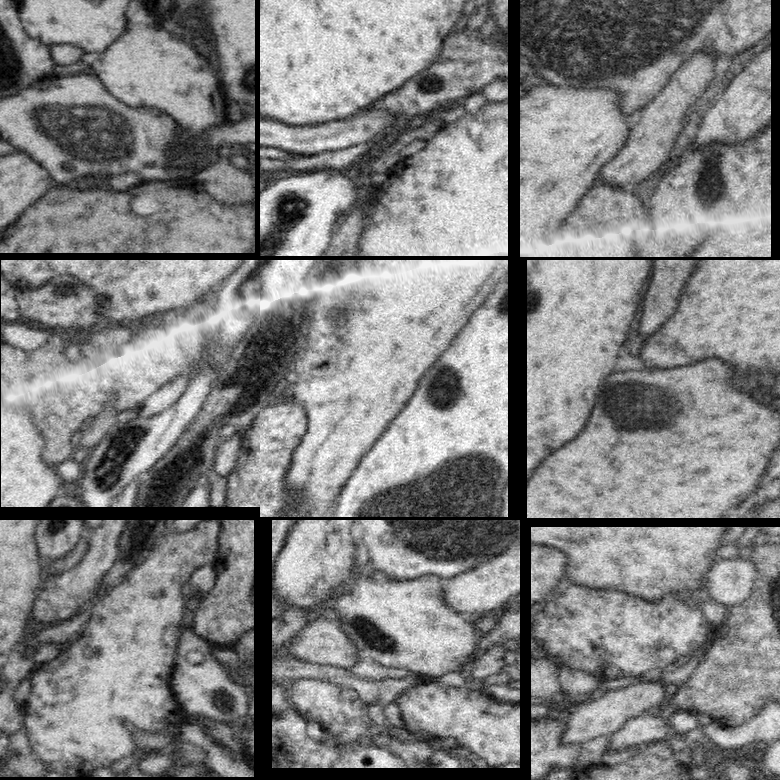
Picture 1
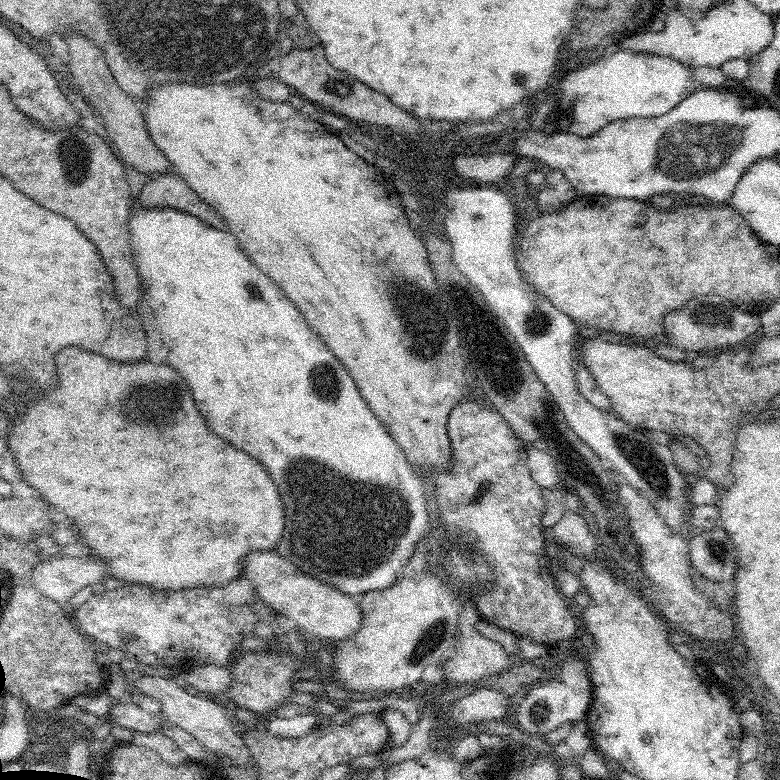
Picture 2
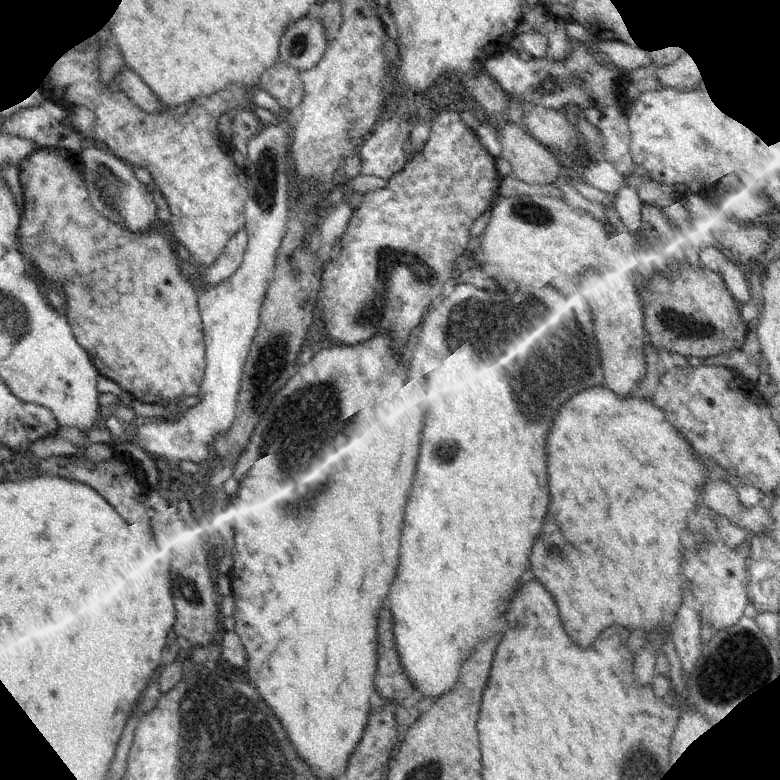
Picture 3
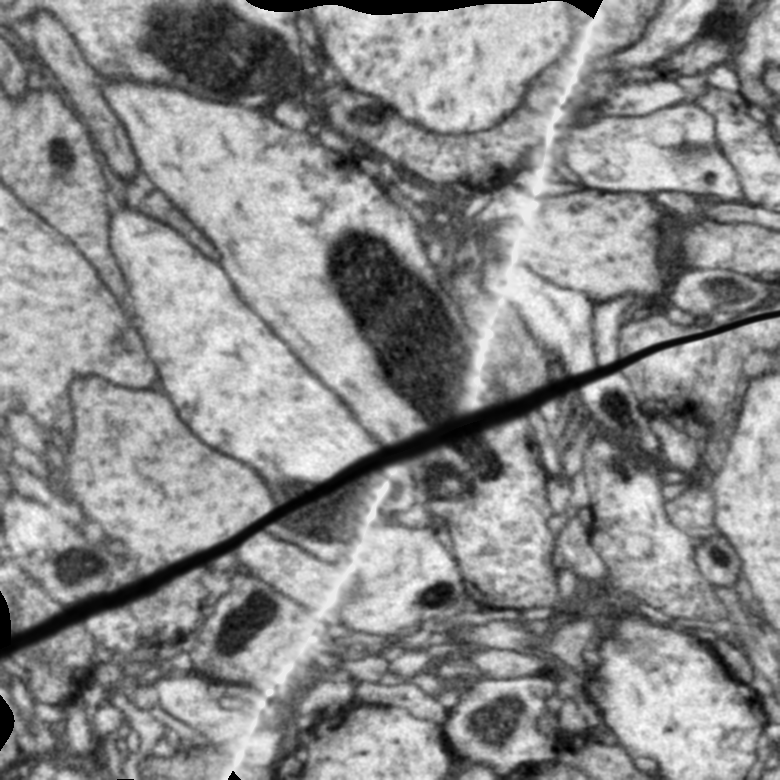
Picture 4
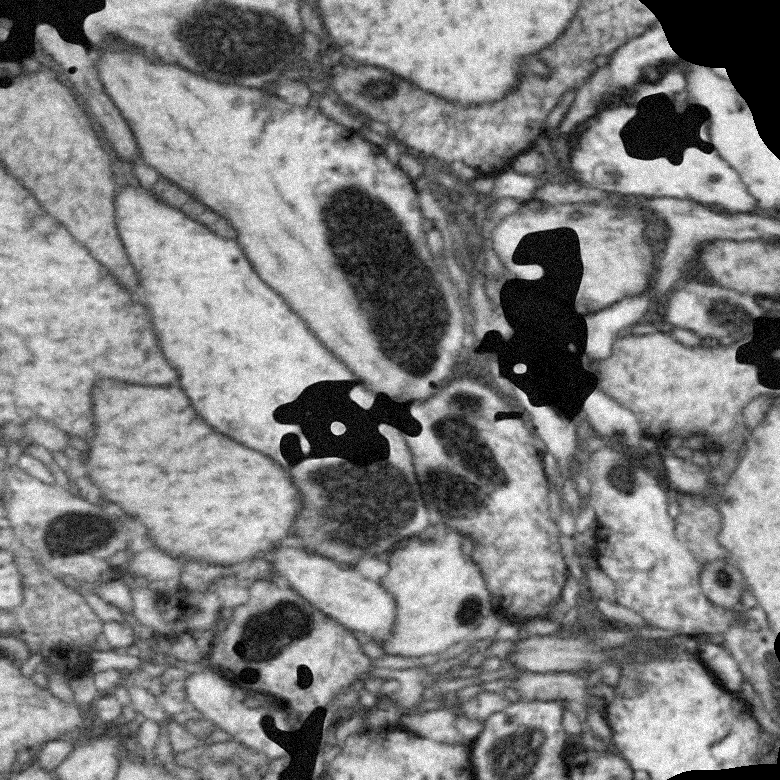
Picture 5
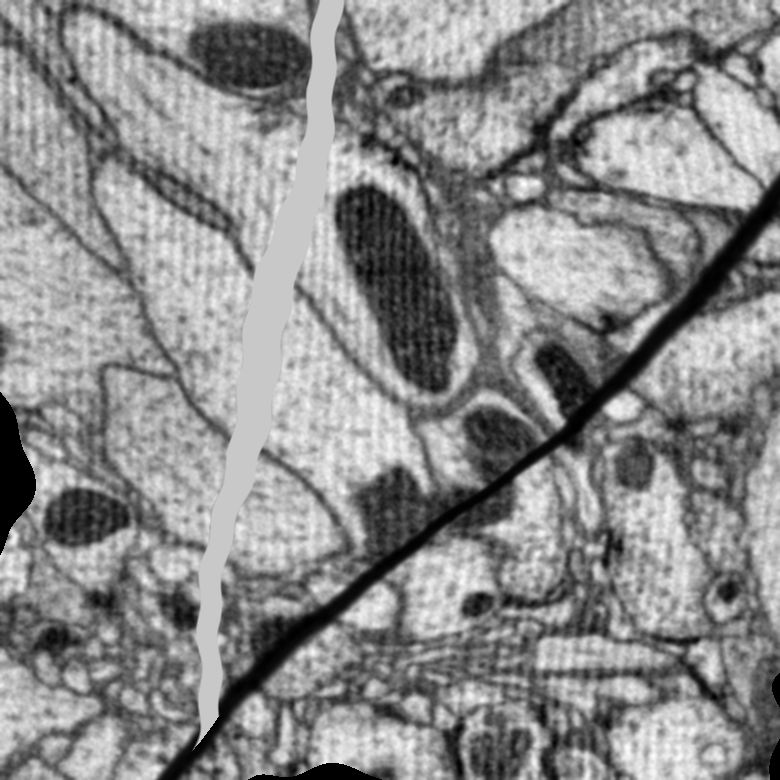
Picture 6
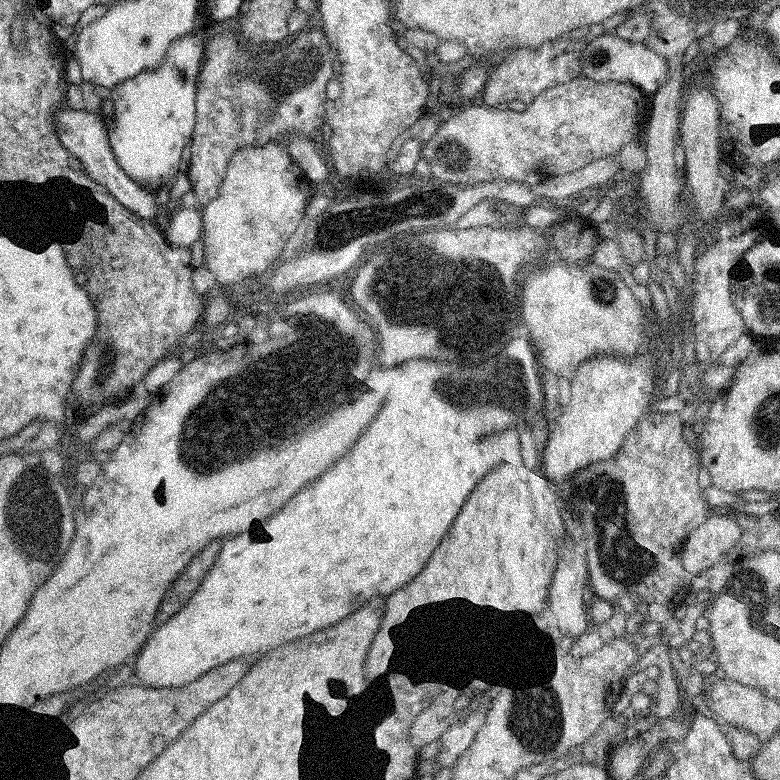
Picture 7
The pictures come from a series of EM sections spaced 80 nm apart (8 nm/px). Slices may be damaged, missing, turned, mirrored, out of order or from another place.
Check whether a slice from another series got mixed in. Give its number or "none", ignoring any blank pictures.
none

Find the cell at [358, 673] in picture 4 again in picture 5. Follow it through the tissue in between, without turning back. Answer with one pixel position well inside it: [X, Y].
[411, 682]

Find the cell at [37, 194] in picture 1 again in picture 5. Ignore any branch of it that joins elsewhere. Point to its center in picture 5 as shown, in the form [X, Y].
[743, 136]

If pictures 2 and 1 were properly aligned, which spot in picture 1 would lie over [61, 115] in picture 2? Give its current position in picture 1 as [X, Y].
[728, 115]

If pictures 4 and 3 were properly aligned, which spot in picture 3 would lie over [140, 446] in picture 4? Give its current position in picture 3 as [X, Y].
[585, 549]

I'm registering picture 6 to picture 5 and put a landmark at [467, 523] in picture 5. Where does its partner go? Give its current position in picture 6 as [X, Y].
[480, 533]

